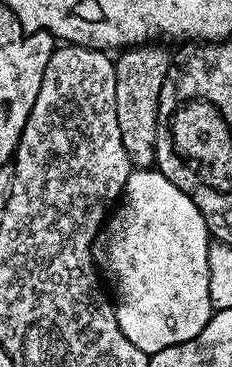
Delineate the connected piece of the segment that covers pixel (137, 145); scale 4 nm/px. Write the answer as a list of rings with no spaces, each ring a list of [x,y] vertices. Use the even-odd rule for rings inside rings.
[[[160,43],[133,45],[115,58],[117,83],[115,84],[115,110],[122,143],[131,164],[147,170],[157,164],[156,132],[158,131],[158,103],[162,95],[162,83],[166,83],[173,54],[167,53]]]

